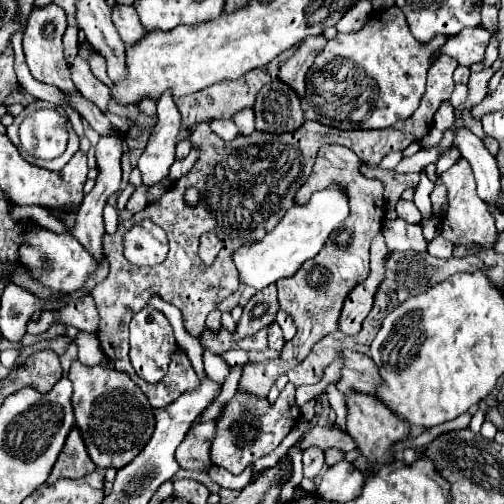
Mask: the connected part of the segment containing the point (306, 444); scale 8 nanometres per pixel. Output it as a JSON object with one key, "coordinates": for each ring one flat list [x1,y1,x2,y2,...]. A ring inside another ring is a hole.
{"coordinates":[[325,425,325,427,313,427,305,437,303,437,303,441,297,445,301,451,305,451,305,449,309,449,309,447,319,447,319,449,323,449,323,451,327,451,327,449,331,449,331,447,335,447,335,449,339,449,339,451,343,451,343,453,349,453,349,451,353,451,355,449,355,443,353,443,353,439,349,437,349,433,343,433,343,431,339,431,335,425]]}

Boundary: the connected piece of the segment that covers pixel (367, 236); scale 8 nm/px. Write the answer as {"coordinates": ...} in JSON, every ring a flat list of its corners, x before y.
{"coordinates":[[323,145,319,149,309,179,295,193,295,205,305,203,309,199,309,193,313,191,329,189,329,185,341,185,345,189,349,197,349,217,341,223,337,231,329,235,329,241,325,241,325,249,321,249,321,253,317,253,313,261,305,261,305,265,301,265,301,269,293,277,277,281,279,305,295,319,297,333,291,341,285,343,279,359,249,363,243,369,243,377,239,383,241,391,251,391,259,397,267,395,279,375,287,373,297,363,301,363,319,339,337,331,337,317,341,313,347,293,353,289,353,285,361,283,369,273,369,243,381,231,385,215,383,183,379,179,363,177,359,173,359,157,347,147]]}

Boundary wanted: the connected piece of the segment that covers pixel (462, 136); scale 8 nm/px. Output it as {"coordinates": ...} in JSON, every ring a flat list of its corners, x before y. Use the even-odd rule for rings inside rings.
{"coordinates":[[467,127,465,129,457,129,455,135,455,143,457,149,461,151,461,155,469,161,473,173,475,173,475,183,477,183,477,195,497,207,499,197,501,197,501,183,499,183,499,171,497,171,497,163,495,157,485,149,483,141,473,135]]}

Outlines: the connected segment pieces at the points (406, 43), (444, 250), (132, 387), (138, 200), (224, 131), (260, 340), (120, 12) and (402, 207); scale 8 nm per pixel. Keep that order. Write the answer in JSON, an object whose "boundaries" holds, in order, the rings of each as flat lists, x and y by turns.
{"boundaries":[[[397,7,375,13,365,27,355,33,337,33,335,39,327,41,307,73,305,119,353,131,385,129,399,119,411,117,423,97,431,55,443,43,445,37,435,37,427,45,417,43,405,15]],[[437,235,435,239,429,241,427,251,429,251,431,255,435,255,435,257,445,257,445,259,449,259,449,257,451,257,451,251,453,251,453,245,451,245,449,241,445,241,441,235]],[[73,361,69,369,73,383,73,409,77,427,85,439,87,451,99,469,121,469,125,467,149,441,155,429,153,407,141,389,121,371,113,371,101,365,85,367]],[[141,185,141,189,135,189,135,191,131,193,131,197,129,197,129,201,127,201,125,209,127,209,127,211,131,211,131,213,141,211,141,209,145,207,145,191,147,191,147,187,145,187,145,185]],[[213,119,213,121,209,121,209,127,225,141,233,141,235,137,239,137,239,129,229,119]],[[261,329,257,331,253,337,245,337,241,341,237,341,237,347,249,351,249,349,257,349,257,351,263,351,267,347,267,329]],[[121,3,115,5,113,7,113,23,119,31,121,41,127,47,135,45,145,35,145,29,143,29,141,21,137,21,137,11,131,5,121,5]],[[399,199,395,211,397,211,397,215,399,215,403,221,407,221,407,223,419,223,419,221,421,221,421,213,419,213,419,209,415,207,415,203,411,203,411,201]]]}

